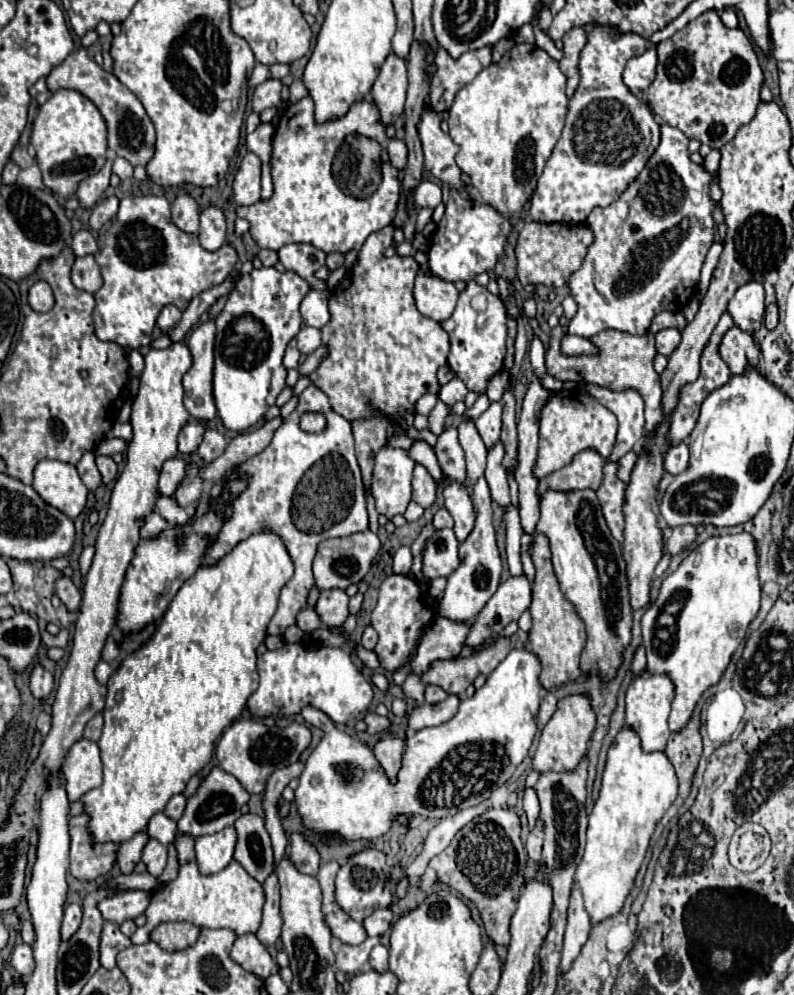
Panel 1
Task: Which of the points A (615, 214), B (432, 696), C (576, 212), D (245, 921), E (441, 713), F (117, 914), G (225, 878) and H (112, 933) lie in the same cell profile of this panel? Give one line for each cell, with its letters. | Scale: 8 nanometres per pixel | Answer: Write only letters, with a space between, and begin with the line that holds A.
A
B
C
D G
E
F
H

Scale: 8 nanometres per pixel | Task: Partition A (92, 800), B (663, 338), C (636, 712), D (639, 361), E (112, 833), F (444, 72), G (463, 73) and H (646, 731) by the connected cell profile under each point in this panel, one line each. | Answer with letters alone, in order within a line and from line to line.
A E
B
C H
D
F G

